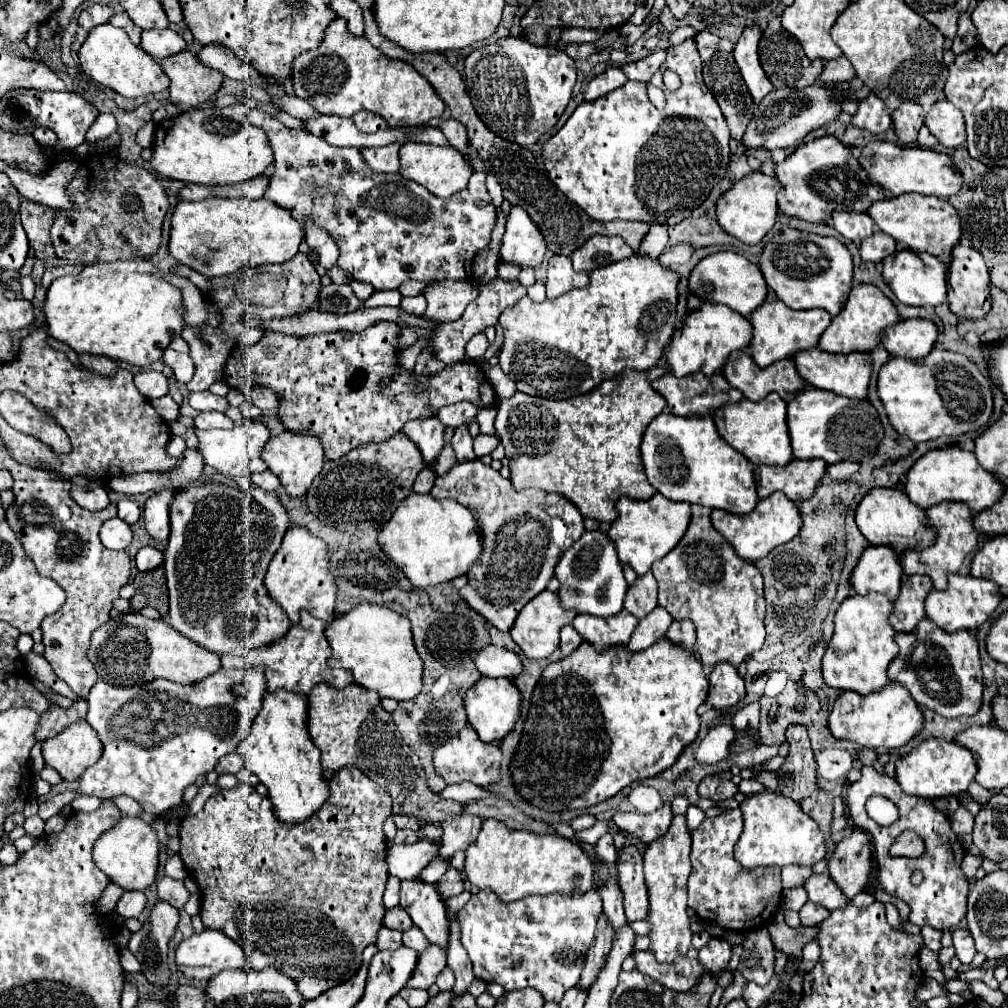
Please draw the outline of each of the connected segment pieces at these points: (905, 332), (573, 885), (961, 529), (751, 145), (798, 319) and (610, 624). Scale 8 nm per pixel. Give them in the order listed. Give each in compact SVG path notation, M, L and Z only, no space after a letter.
M905 319L883 331L883 347L893 357L923 359L935 347L939 329L929 319Z
M485 819L483 827L479 831L479 837L467 847L467 859L465 859L465 871L467 877L471 881L471 885L477 885L479 889L493 889L505 903L509 901L517 901L529 895L549 895L549 893L585 893L593 887L593 863L591 859L585 855L585 851L581 851L581 847L577 847L577 843L573 843L567 837L561 835L539 835L533 831L525 831L525 829L509 829L503 827L501 821L497 819Z
M939 503L937 507L927 509L927 517L937 531L937 543L923 549L923 551L901 553L901 565L903 565L903 571L907 575L913 575L913 573L929 575L933 579L935 589L945 589L949 573L957 573L957 575L967 575L969 573L969 567L971 567L971 561L973 561L975 553L981 549L981 545L989 537L975 531L973 513L969 511L967 503Z
M819 83L805 87L805 89L775 89L769 93L757 107L751 123L745 129L745 135L741 139L745 149L787 149L799 143L809 131L819 129L821 125L833 121L841 109L837 103L831 101L833 89L823 89Z
M767 301L761 307L757 307L757 311L751 313L749 321L753 325L753 341L749 345L749 353L759 367L769 367L779 359L793 357L797 351L817 347L821 333L831 323L831 315L821 309L793 311L791 307L785 307L785 303L781 301L773 301L773 303Z
M625 609L613 615L613 619L597 619L593 615L577 615L573 619L573 627L583 635L585 641L593 643L597 649L625 645L637 623L637 617L629 615L629 611Z

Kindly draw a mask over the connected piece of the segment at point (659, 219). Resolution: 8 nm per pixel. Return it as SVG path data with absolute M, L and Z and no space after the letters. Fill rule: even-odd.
M693 39L667 49L665 63L649 81L665 91L667 105L663 111L649 103L647 83L643 81L627 81L623 87L601 99L583 101L567 123L543 143L543 163L555 187L597 221L625 219L667 225L683 221L703 199L709 197L711 189L725 177L729 165L729 129L715 97L703 83L701 67L703 63ZM665 69L679 75L681 87L677 91L665 89L661 79Z

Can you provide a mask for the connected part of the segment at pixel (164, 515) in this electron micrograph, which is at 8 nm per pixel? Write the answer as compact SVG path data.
M163 489L161 493L155 493L147 499L143 509L145 529L151 535L151 539L165 541L169 535L169 503L173 499L173 489Z

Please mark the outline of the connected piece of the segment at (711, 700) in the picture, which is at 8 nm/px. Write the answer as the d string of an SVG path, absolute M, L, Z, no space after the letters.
M717 663L709 675L709 697L707 703L719 711L727 711L745 695L743 677L737 667L729 667L727 663Z

